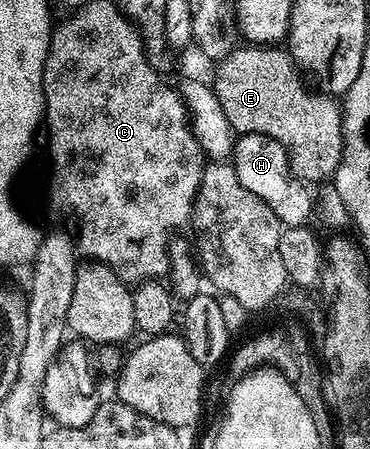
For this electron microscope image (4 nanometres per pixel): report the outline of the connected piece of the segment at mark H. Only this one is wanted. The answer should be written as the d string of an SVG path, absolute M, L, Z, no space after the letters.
M241 135L233 144L231 162L239 182L251 189L255 197L267 201L285 227L299 227L310 222L315 211L315 199L304 182L291 177L289 154L285 148L266 135Z

